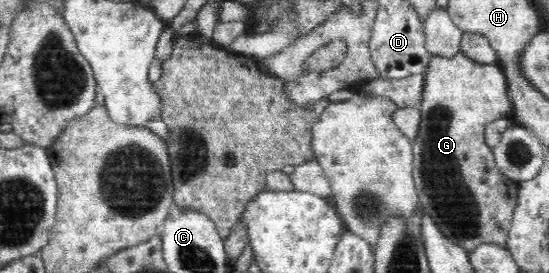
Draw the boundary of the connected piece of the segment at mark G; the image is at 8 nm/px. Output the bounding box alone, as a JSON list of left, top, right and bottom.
[412,51,519,251]

